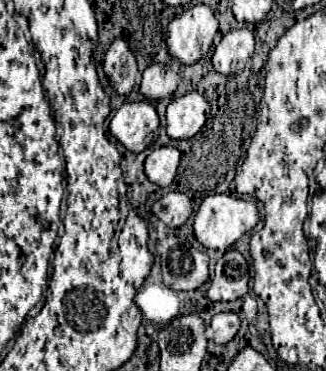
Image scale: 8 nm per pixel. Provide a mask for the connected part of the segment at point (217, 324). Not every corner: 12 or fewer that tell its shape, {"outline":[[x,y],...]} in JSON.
{"outline":[[231,311],[215,315],[213,341],[225,345],[239,331],[239,317]]}

